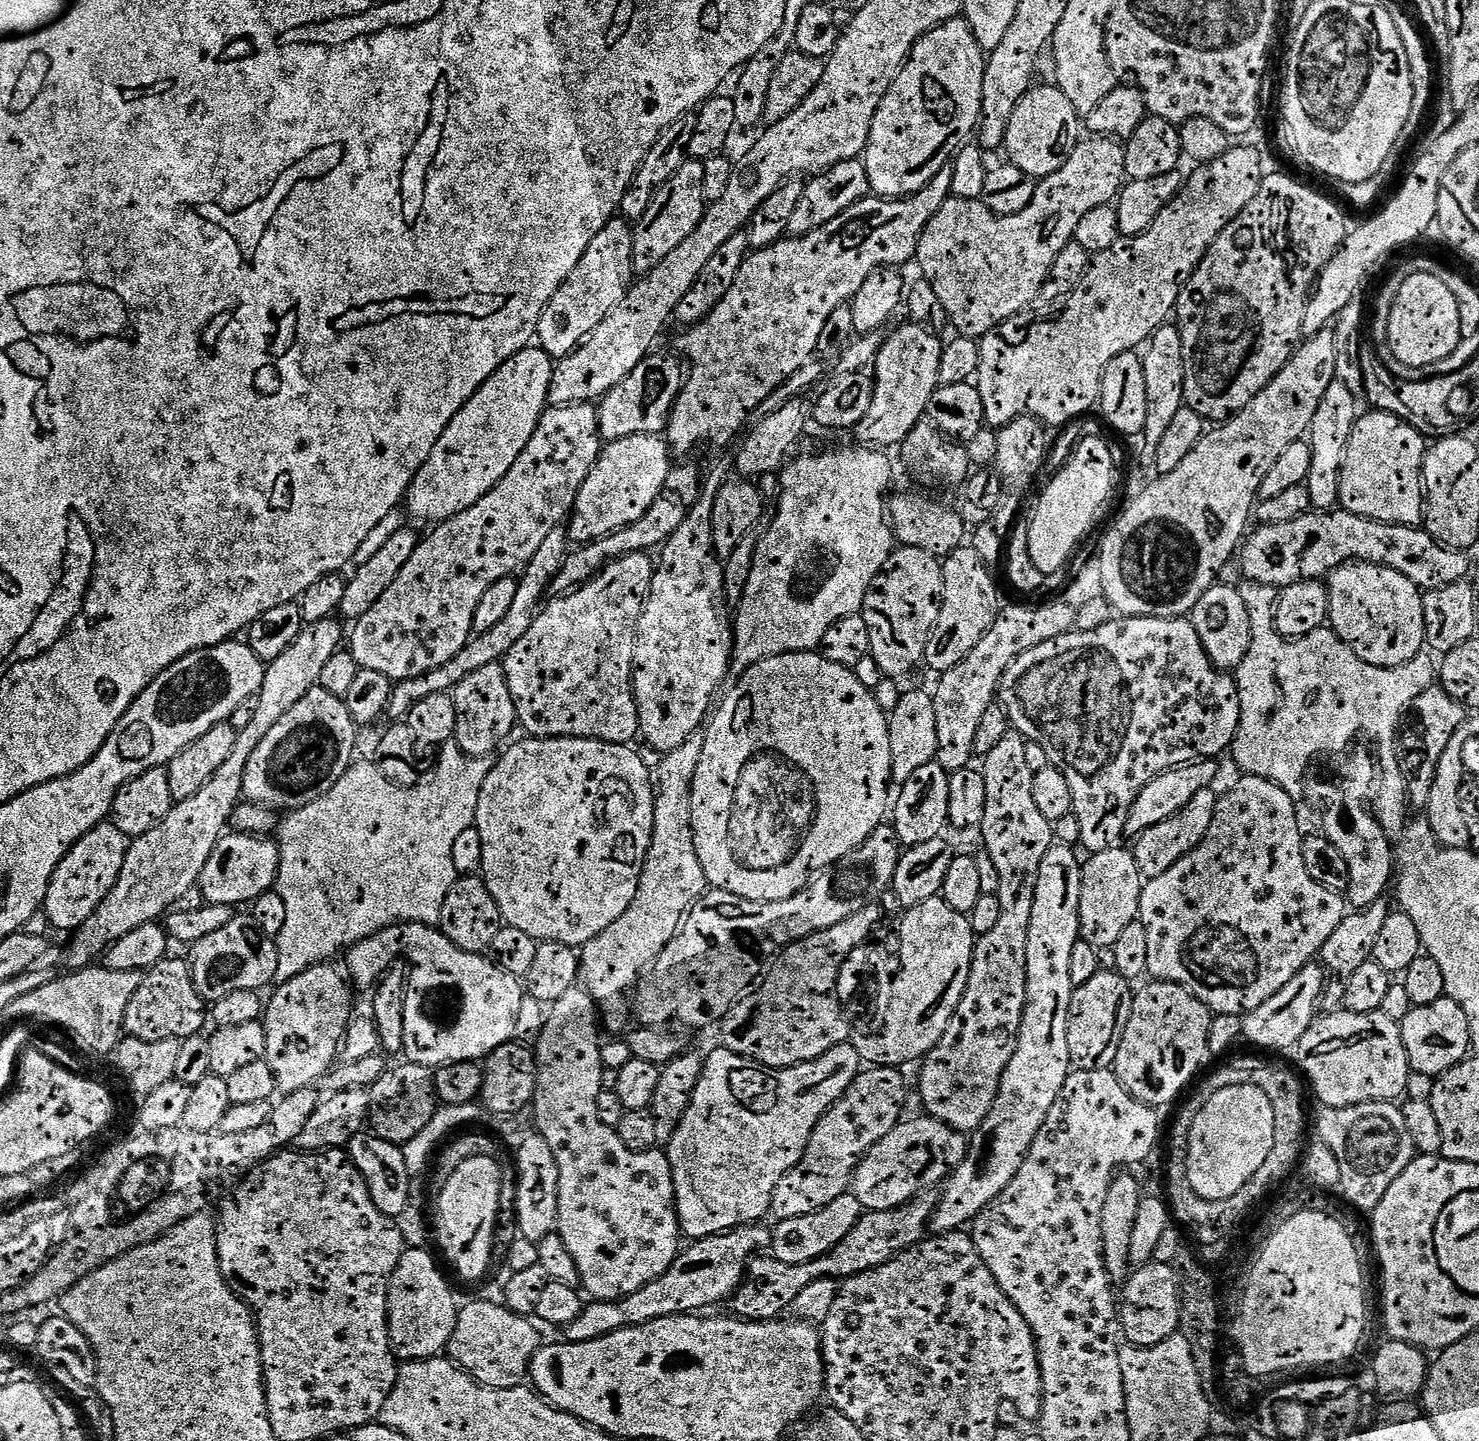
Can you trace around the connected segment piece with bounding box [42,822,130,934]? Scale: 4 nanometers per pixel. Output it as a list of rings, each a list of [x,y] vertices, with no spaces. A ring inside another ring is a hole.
[[[105,822],[91,828],[65,854],[48,884],[42,909],[43,915],[48,915],[49,922],[58,931],[75,933],[86,922],[86,918],[90,918],[90,914],[98,910],[106,894],[110,894],[110,890],[118,882],[118,874],[122,874],[129,843],[129,837],[124,836],[118,826]]]

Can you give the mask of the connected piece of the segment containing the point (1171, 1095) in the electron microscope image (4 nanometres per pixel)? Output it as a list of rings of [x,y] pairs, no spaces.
[[[1165,980],[1148,982],[1141,992],[1139,989],[1133,995],[1130,1022],[1126,1022],[1126,1030],[1118,1046],[1114,1071],[1122,1086],[1126,1086],[1128,1093],[1143,1104],[1161,1106],[1160,1104],[1170,1103],[1184,1087],[1187,1089],[1197,1079],[1196,1071],[1203,1066],[1204,1059],[1209,1059],[1208,1035],[1213,1017],[1208,1007],[1182,986]]]

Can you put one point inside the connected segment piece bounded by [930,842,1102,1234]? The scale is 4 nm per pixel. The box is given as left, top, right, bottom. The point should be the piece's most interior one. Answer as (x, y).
(1057, 959)

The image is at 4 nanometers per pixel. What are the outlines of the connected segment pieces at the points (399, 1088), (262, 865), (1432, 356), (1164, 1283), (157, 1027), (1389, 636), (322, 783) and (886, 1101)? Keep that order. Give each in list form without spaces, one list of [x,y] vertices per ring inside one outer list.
[[[400,1062],[397,1068],[389,1067],[374,1084],[367,1089],[369,1112],[367,1123],[378,1138],[391,1144],[405,1145],[422,1133],[435,1116],[438,1107],[436,1077],[433,1069],[407,1062]]]
[[[233,831],[221,836],[214,846],[198,885],[205,901],[211,904],[251,905],[264,892],[273,891],[280,874],[280,845],[275,839],[247,836]]]
[[[1430,273],[1414,274],[1407,278],[1390,310],[1388,340],[1395,357],[1408,366],[1444,361],[1461,342],[1458,302],[1454,294],[1450,294],[1450,286]]]
[[[1151,1262],[1137,1267],[1129,1275],[1123,1288],[1120,1327],[1127,1343],[1139,1348],[1149,1348],[1177,1335],[1180,1327],[1182,1284],[1171,1264]]]
[[[165,958],[147,970],[134,998],[130,998],[130,1006],[126,1006],[124,1032],[142,1042],[183,1041],[205,1031],[204,1016],[206,1020],[206,1001],[194,986],[189,961]]]
[[[1343,564],[1330,573],[1328,624],[1370,666],[1393,668],[1425,651],[1424,597],[1422,589],[1406,574],[1383,564]]]
[[[313,686],[286,714],[271,727],[262,742],[258,743],[254,754],[246,764],[243,799],[250,804],[261,804],[273,810],[295,810],[305,808],[323,798],[329,790],[352,767],[356,752],[356,732],[358,726],[350,718],[350,710],[341,697],[330,694],[325,688]]]
[[[868,1066],[854,1078],[854,1082],[846,1090],[846,1094],[842,1094],[840,1101],[818,1122],[814,1134],[810,1134],[810,1142],[806,1146],[798,1166],[791,1168],[786,1174],[786,1178],[782,1178],[782,1182],[778,1182],[778,1190],[774,1190],[772,1195],[771,1210],[771,1215],[776,1216],[777,1221],[798,1218],[802,1214],[814,1214],[818,1210],[830,1206],[830,1202],[834,1202],[834,1198],[845,1196],[851,1189],[852,1175],[855,1174],[864,1155],[875,1144],[882,1142],[882,1138],[886,1138],[886,1134],[890,1134],[890,1130],[901,1123],[902,1117],[905,1115],[903,1112],[904,1107],[908,1104],[908,1084],[900,1072],[903,1071],[896,1066]]]

